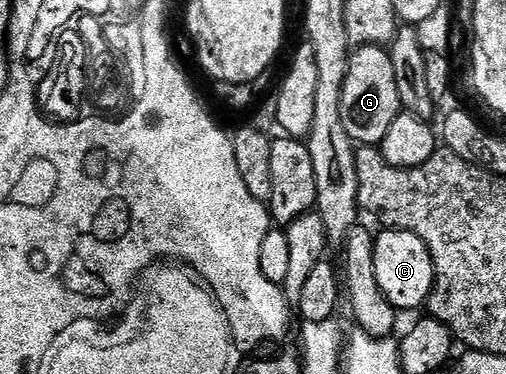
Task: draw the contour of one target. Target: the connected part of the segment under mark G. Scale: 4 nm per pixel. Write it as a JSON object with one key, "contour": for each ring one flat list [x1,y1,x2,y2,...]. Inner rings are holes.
{"contour":[[358,46,348,55,348,71,342,88,342,124,346,124,346,132,353,143,360,146,379,147,380,141,390,132,390,124,402,112,398,84,394,80,394,64,390,64,387,49,382,46]]}

